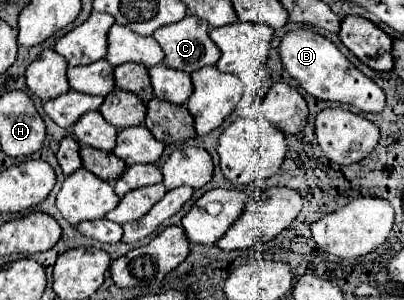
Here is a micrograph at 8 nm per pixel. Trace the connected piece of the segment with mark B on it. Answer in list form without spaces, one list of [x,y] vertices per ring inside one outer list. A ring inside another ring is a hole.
[[[294,29],[286,33],[280,41],[280,59],[284,69],[290,73],[292,79],[300,83],[300,87],[316,99],[344,103],[360,109],[362,113],[378,113],[384,109],[384,91],[360,73],[342,53],[340,49],[320,33],[310,29]]]

